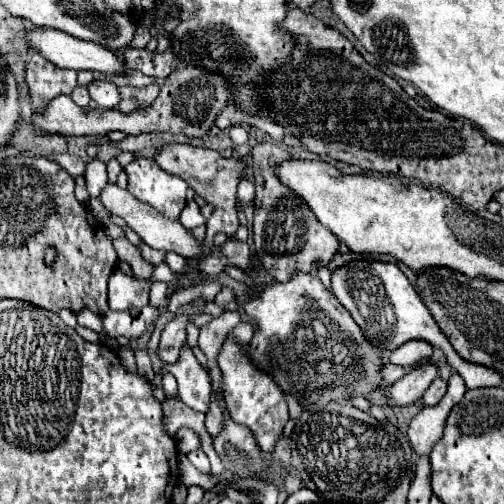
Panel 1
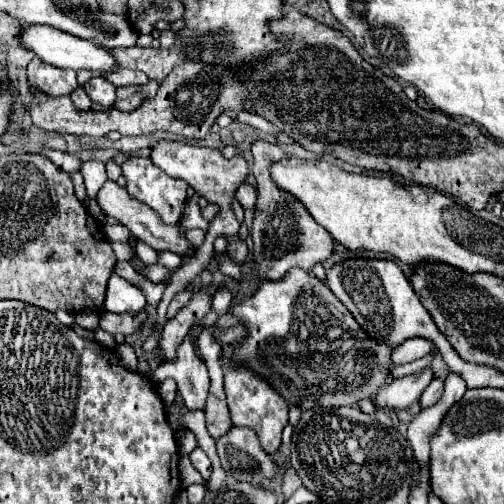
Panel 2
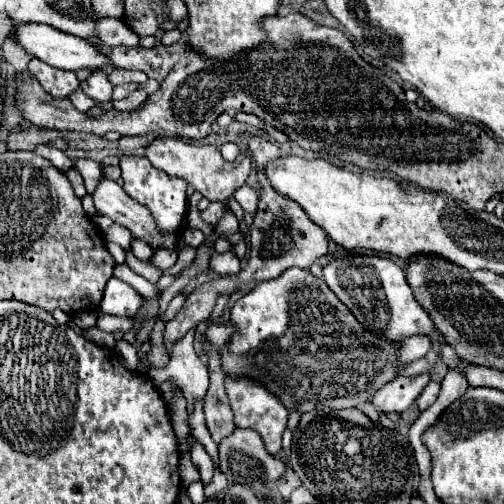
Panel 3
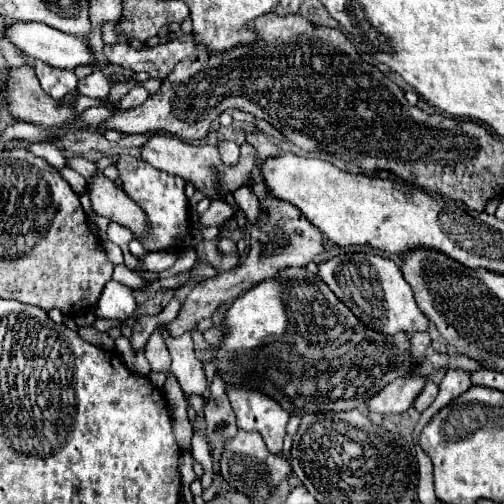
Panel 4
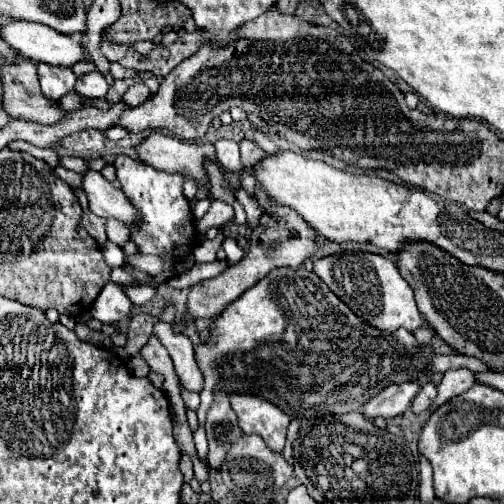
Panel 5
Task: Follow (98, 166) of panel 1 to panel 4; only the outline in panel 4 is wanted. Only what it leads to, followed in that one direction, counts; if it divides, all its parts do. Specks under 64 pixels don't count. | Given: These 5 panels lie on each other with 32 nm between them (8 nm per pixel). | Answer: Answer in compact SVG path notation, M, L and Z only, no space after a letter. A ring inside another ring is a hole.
M68 158L68 160L66 160L66 166L72 168L72 170L76 170L78 174L82 174L84 178L90 178L90 176L96 172L94 162L84 160L84 158Z

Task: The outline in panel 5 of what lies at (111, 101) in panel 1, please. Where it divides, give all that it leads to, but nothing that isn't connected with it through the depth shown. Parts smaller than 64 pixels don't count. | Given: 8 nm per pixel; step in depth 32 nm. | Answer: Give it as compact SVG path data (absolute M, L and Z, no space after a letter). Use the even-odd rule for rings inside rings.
M96 70L96 72L88 72L88 74L78 76L74 92L84 98L104 98L108 92L108 84L106 84L104 76Z

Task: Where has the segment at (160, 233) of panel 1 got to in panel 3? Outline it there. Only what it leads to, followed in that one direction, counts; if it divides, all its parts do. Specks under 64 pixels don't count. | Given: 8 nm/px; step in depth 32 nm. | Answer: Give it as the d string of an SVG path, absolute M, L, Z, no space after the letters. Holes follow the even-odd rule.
M102 178L92 198L98 214L126 226L134 238L148 242L156 236L156 232L152 232L152 216L148 216L148 210L142 204L136 204L136 200L132 200L114 180Z

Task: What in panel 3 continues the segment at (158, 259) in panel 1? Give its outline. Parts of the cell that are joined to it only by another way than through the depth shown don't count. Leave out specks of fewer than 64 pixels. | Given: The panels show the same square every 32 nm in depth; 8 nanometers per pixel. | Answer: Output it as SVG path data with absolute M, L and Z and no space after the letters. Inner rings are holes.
M138 238L132 240L130 250L132 250L132 254L134 254L136 258L140 258L140 260L148 260L148 258L152 256L152 248L148 248L148 244L142 242L142 240L138 240Z

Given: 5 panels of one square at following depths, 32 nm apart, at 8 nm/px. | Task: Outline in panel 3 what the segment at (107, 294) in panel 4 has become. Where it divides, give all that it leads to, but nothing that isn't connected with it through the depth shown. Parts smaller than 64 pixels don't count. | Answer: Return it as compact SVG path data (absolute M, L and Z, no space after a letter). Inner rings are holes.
M110 278L106 284L106 290L104 290L104 296L100 300L98 312L108 314L108 316L128 318L138 312L142 302L144 302L142 296L134 288L120 282L118 278Z

